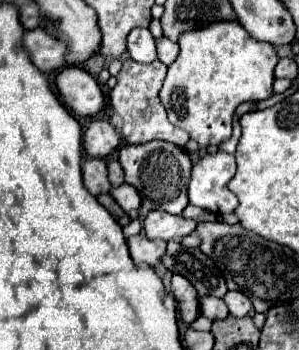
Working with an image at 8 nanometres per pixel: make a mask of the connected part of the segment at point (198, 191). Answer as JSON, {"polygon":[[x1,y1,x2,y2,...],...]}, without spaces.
{"polygon":[[218,151,206,153,196,165,192,165,192,177,188,185,188,199,192,205,212,213,232,213,238,199,228,189,230,177,234,177,234,155]]}

